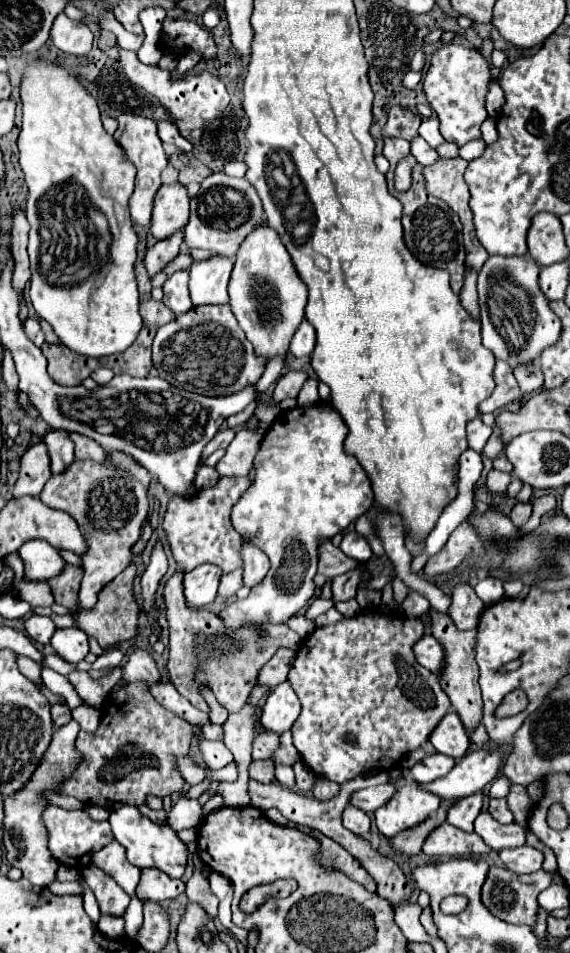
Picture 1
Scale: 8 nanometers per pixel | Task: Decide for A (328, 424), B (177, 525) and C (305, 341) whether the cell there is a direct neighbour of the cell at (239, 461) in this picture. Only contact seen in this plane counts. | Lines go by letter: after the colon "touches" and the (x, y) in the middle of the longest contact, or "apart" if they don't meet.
A: touches (260, 445)
B: touches (233, 476)
C: apart

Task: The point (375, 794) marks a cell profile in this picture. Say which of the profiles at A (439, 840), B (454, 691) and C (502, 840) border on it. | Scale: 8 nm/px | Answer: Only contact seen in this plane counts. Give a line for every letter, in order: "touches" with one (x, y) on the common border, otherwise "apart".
A: apart
B: apart
C: apart

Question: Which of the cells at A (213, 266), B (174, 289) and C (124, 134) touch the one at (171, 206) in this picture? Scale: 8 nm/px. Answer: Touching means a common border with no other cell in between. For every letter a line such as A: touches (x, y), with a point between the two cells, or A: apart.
A: apart
B: apart
C: touches (152, 206)

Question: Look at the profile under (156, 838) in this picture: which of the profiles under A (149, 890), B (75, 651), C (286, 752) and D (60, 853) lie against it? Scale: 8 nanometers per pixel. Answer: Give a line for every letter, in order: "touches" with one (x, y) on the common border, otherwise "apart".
A: touches (162, 871)
B: apart
C: apart
D: touches (111, 829)

